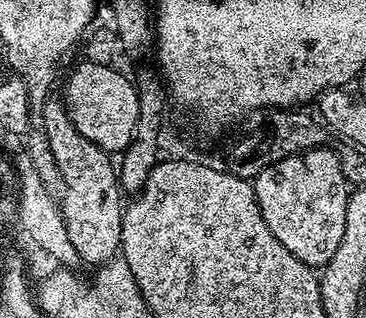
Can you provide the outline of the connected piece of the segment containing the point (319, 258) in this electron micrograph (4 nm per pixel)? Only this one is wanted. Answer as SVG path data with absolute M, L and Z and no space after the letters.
M331 146L310 148L307 152L298 152L289 158L281 158L281 162L273 162L261 174L253 178L257 206L261 206L261 216L269 226L269 232L293 258L301 258L310 268L319 270L333 258L337 245L345 234L345 206L349 195L348 177L343 171L343 163L339 161L339 152Z

